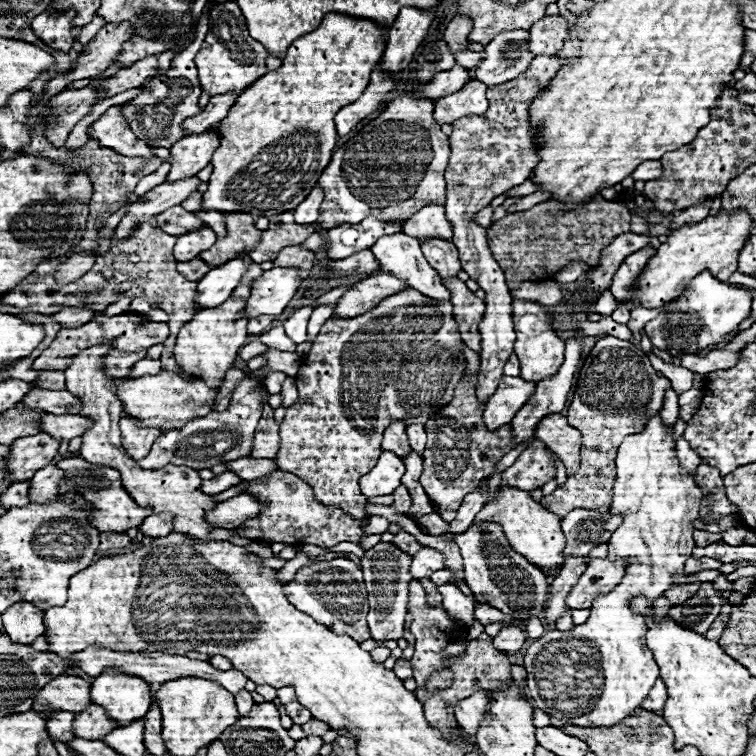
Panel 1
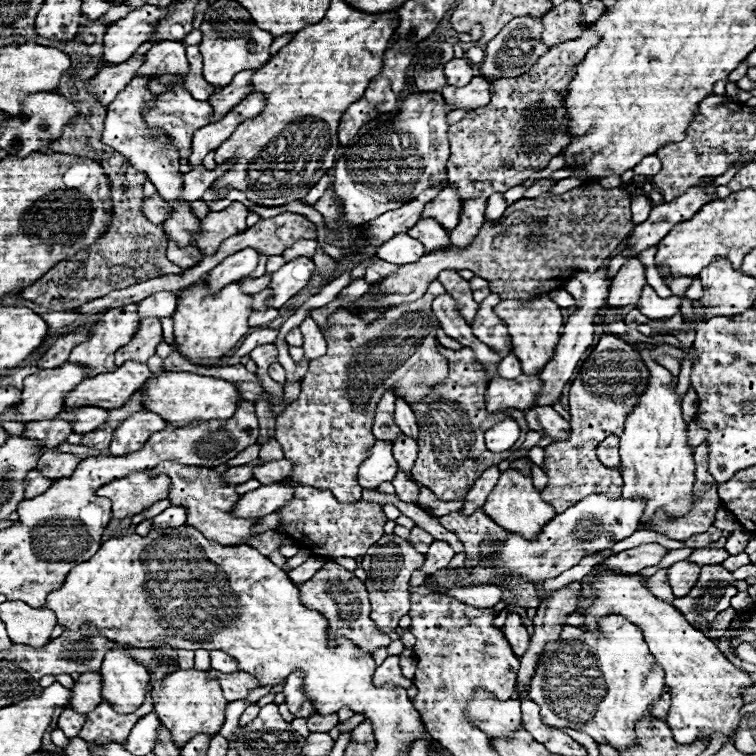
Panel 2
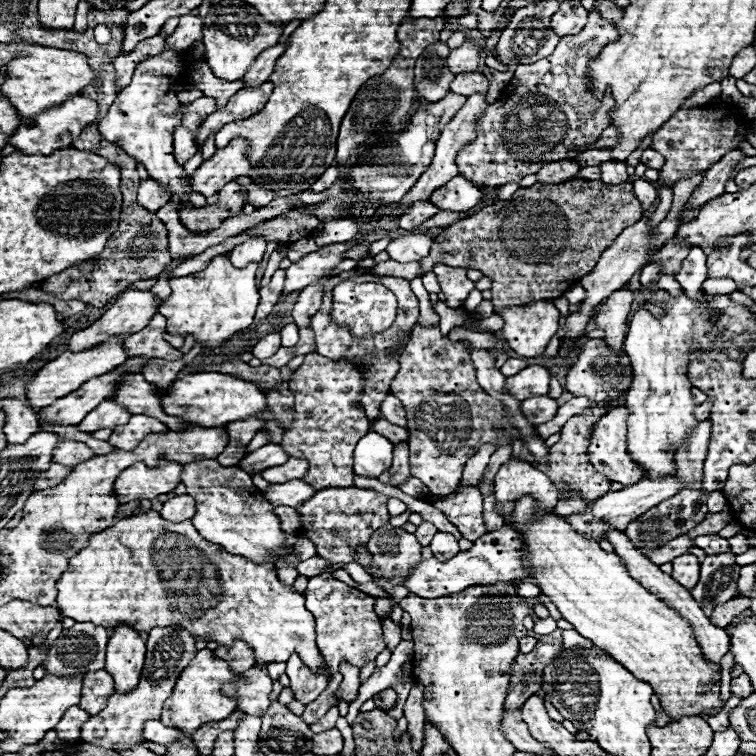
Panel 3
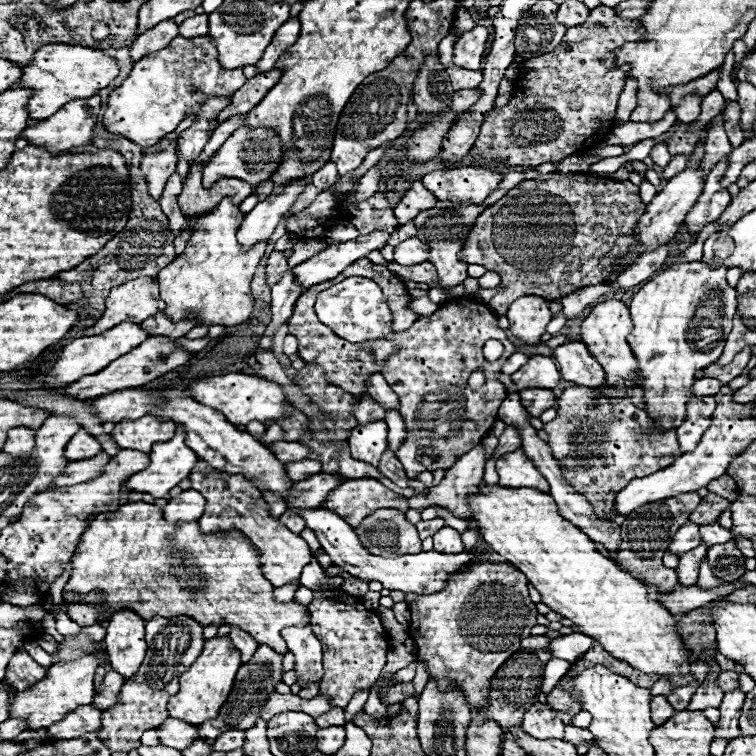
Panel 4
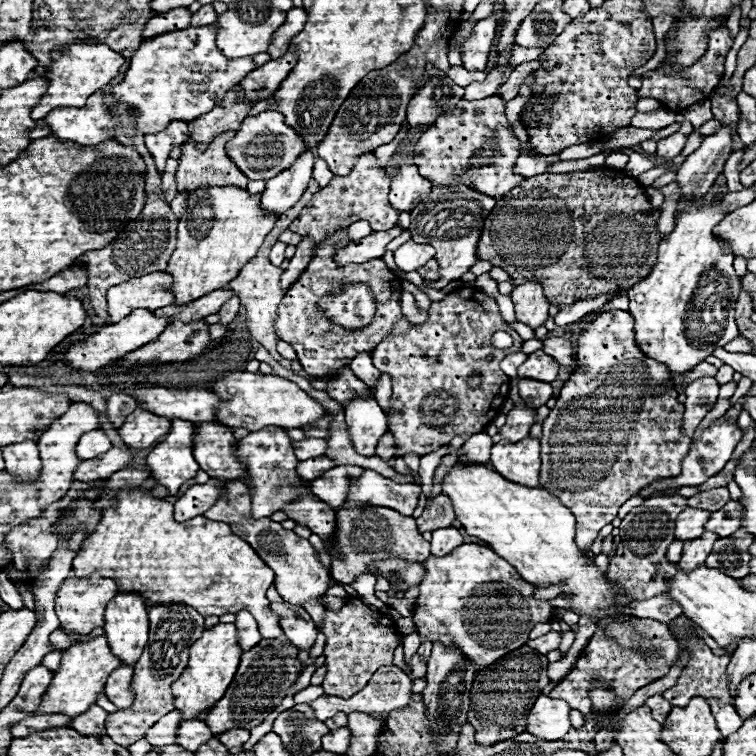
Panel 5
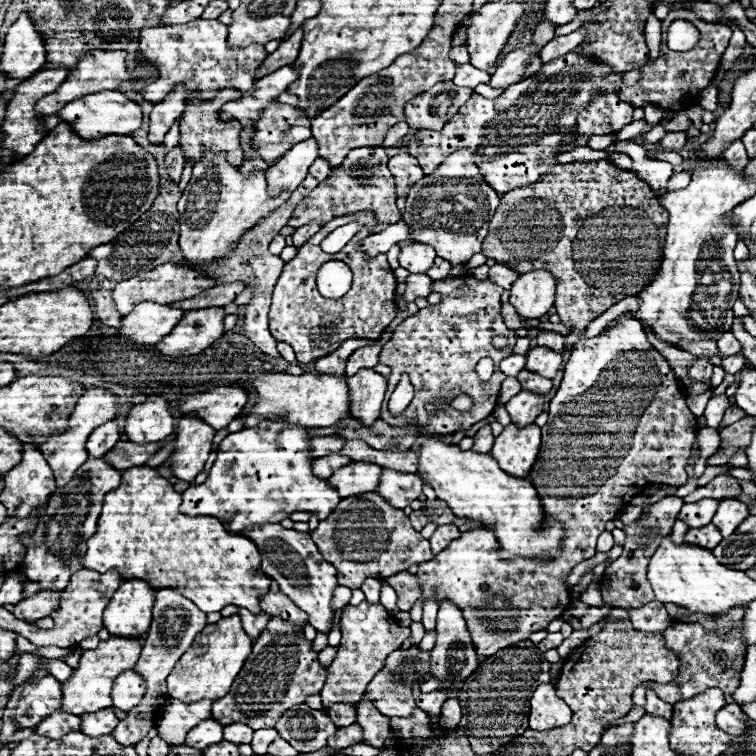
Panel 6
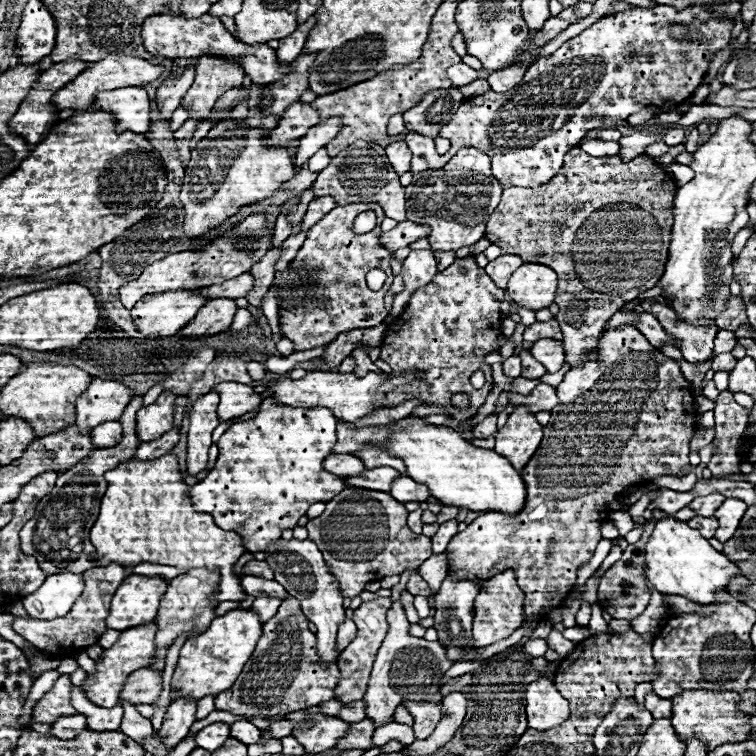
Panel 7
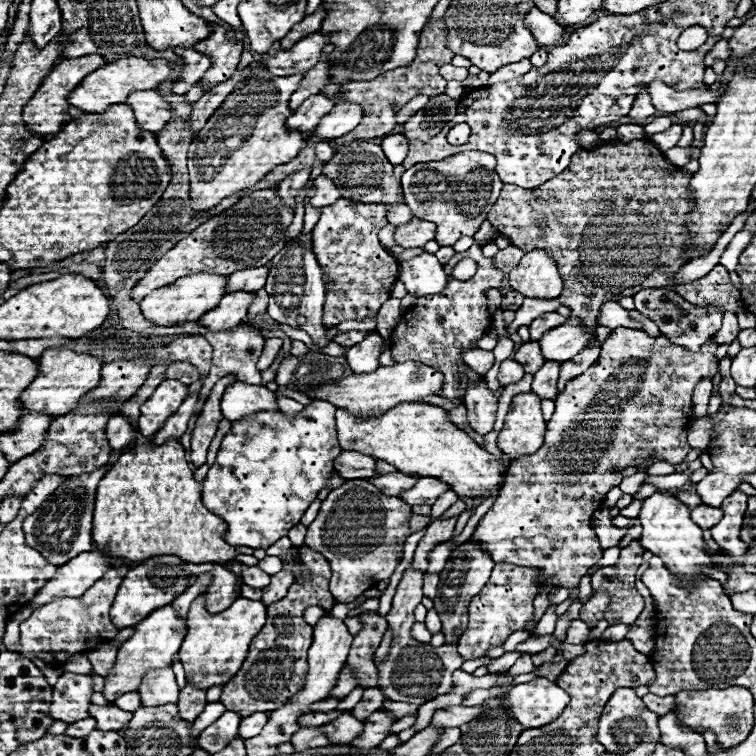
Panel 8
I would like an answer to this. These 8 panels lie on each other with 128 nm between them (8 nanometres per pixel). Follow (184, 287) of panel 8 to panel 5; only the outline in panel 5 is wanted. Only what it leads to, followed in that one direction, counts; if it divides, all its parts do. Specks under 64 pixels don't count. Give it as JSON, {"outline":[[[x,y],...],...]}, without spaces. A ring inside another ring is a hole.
{"outline":[[[134,310],[132,314],[128,314],[126,318],[122,318],[120,322],[102,326],[96,334],[88,336],[86,340],[80,340],[80,342],[72,344],[72,346],[68,348],[64,360],[66,360],[68,368],[72,368],[72,370],[96,372],[98,368],[108,366],[110,362],[122,358],[124,354],[128,354],[128,352],[132,352],[132,350],[138,350],[140,346],[152,342],[166,326],[168,326],[168,320],[166,320],[166,318],[156,318],[154,312],[148,312],[148,310]]]}

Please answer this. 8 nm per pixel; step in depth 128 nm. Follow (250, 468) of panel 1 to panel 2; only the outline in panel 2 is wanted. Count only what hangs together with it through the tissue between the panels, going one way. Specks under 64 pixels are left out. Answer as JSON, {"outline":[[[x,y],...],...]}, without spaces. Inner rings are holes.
{"outline":[[[272,460],[272,462],[264,462],[260,466],[256,466],[256,470],[252,472],[252,478],[256,478],[258,482],[280,482],[284,478],[290,476],[292,464],[288,460]]]}

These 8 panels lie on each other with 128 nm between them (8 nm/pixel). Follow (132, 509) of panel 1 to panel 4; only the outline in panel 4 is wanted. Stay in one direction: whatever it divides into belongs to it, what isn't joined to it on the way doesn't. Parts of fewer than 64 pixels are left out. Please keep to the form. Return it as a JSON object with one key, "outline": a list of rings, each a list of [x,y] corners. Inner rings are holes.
{"outline":[[[178,428],[172,440],[154,444],[149,454],[148,468],[132,474],[126,480],[126,488],[130,492],[148,492],[154,498],[162,498],[184,478],[188,478],[198,458],[185,444],[185,438],[184,430]]]}

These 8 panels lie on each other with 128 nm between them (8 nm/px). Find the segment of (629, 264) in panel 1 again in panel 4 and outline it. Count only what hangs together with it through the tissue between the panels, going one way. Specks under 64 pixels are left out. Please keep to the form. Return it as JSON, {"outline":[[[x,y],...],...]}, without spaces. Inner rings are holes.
{"outline":[[[606,300],[598,306],[592,308],[590,316],[582,322],[582,328],[580,328],[580,336],[582,336],[582,342],[588,346],[588,350],[592,352],[594,358],[598,358],[598,362],[604,366],[606,370],[606,376],[612,376],[612,380],[618,376],[632,376],[632,372],[636,372],[636,358],[626,342],[626,336],[630,334],[632,330],[632,320],[630,320],[630,312],[628,312],[628,306],[620,300]]]}

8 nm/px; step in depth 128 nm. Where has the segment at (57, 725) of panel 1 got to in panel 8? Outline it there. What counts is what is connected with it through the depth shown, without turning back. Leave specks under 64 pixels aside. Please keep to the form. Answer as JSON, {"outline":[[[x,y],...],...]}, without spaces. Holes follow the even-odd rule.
{"outline":[[[92,704],[88,712],[96,720],[96,730],[114,730],[116,732],[132,718],[130,712],[124,712],[122,708],[114,704],[108,704],[108,706]]]}

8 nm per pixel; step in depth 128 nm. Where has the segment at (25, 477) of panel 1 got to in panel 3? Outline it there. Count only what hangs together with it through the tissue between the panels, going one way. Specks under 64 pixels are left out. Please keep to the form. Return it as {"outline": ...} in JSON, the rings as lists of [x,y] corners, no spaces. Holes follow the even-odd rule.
{"outline":[[[130,358],[124,364],[120,364],[110,374],[96,376],[82,384],[76,392],[58,398],[54,406],[44,408],[38,412],[40,424],[62,424],[62,426],[76,426],[82,422],[84,414],[88,410],[94,410],[104,398],[112,396],[112,390],[116,388],[116,380],[126,372],[142,372],[146,360],[142,358]]]}

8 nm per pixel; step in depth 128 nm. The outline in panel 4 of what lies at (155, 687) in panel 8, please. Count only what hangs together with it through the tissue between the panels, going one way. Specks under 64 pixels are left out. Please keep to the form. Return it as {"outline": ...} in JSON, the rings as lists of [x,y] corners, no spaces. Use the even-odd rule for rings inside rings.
{"outline":[[[108,670],[108,672],[106,672],[106,676],[102,678],[102,688],[100,688],[100,692],[96,692],[96,694],[94,694],[92,706],[100,708],[100,710],[106,710],[106,708],[114,706],[114,704],[116,704],[118,694],[120,694],[122,684],[124,684],[122,676],[120,676],[118,672],[114,672],[114,670]]]}

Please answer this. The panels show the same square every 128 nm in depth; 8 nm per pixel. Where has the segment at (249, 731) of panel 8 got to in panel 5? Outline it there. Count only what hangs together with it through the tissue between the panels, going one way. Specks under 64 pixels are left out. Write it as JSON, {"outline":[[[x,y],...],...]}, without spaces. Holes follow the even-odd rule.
{"outline":[[[240,728],[228,730],[228,732],[224,732],[224,734],[218,736],[218,740],[224,742],[224,746],[228,746],[228,748],[242,746],[244,742],[248,742],[248,738],[250,738],[250,732],[248,730],[240,730]]]}

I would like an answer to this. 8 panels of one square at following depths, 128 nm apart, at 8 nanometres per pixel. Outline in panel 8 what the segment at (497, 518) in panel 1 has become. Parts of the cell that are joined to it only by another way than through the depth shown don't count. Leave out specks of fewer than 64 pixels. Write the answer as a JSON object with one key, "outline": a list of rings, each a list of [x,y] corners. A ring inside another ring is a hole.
{"outline":[[[532,392],[512,398],[504,428],[498,434],[498,448],[512,460],[534,454],[544,442],[546,422],[540,410],[540,398]]]}

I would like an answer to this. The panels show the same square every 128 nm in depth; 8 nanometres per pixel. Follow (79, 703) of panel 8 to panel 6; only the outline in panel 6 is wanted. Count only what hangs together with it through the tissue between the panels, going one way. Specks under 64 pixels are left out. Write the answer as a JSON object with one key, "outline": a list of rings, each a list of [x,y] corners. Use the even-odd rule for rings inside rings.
{"outline":[[[40,676],[36,682],[30,682],[22,690],[22,698],[12,714],[16,728],[32,728],[40,724],[46,716],[60,710],[60,682],[52,676]]]}

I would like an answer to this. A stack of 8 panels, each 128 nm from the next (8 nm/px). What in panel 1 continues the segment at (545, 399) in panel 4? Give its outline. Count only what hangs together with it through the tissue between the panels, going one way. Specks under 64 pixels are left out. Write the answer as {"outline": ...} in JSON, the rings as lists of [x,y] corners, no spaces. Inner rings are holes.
{"outline":[[[562,414],[546,416],[536,428],[536,438],[546,442],[548,448],[552,448],[560,456],[560,460],[566,466],[568,476],[576,474],[578,464],[580,464],[582,438],[580,438],[580,432],[568,424],[566,416]]]}

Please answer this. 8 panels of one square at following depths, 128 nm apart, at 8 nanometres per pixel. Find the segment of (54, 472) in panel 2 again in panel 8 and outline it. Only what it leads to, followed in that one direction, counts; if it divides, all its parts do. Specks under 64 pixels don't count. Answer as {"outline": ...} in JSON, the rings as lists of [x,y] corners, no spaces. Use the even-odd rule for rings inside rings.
{"outline":[[[112,416],[108,420],[108,426],[106,426],[106,438],[108,438],[108,444],[114,446],[114,448],[120,448],[120,446],[126,446],[128,442],[134,440],[134,428],[130,426],[130,422],[124,418],[124,416]]]}

